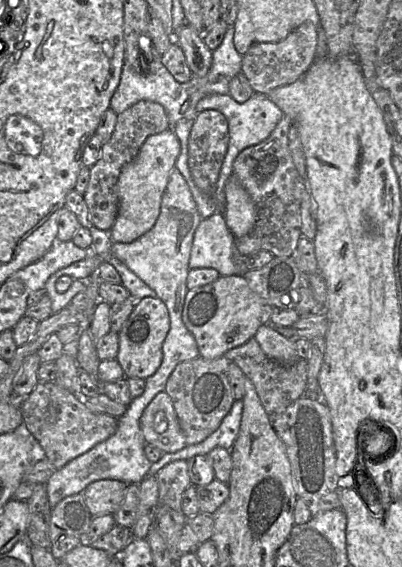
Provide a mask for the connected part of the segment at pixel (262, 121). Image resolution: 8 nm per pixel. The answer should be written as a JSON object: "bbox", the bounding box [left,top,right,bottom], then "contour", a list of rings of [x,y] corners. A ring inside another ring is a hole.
{"bbox":[110,25,283,219],"contour":[[[230,25],[221,44],[212,51],[212,64],[204,77],[193,76],[186,83],[177,82],[166,67],[160,63],[161,54],[153,48],[150,58],[145,55],[149,64],[148,67],[152,72],[138,73],[129,65],[124,64],[120,82],[110,100],[110,108],[117,115],[142,100],[156,102],[164,107],[171,125],[170,129],[173,130],[180,142],[180,154],[176,160],[175,168],[178,169],[185,179],[197,205],[198,212],[203,219],[207,219],[215,213],[215,203],[223,203],[223,200],[226,200],[224,192],[225,183],[233,174],[233,164],[238,154],[245,148],[254,146],[265,140],[283,116],[282,111],[267,95],[254,93],[244,103],[236,102],[229,95],[229,83],[231,79],[242,72],[242,56],[236,51],[233,42],[234,31],[234,25]],[[209,109],[218,110],[225,116],[229,132],[228,148],[220,169],[214,197],[205,195],[195,185],[188,165],[188,140],[194,119],[198,113]]]}

